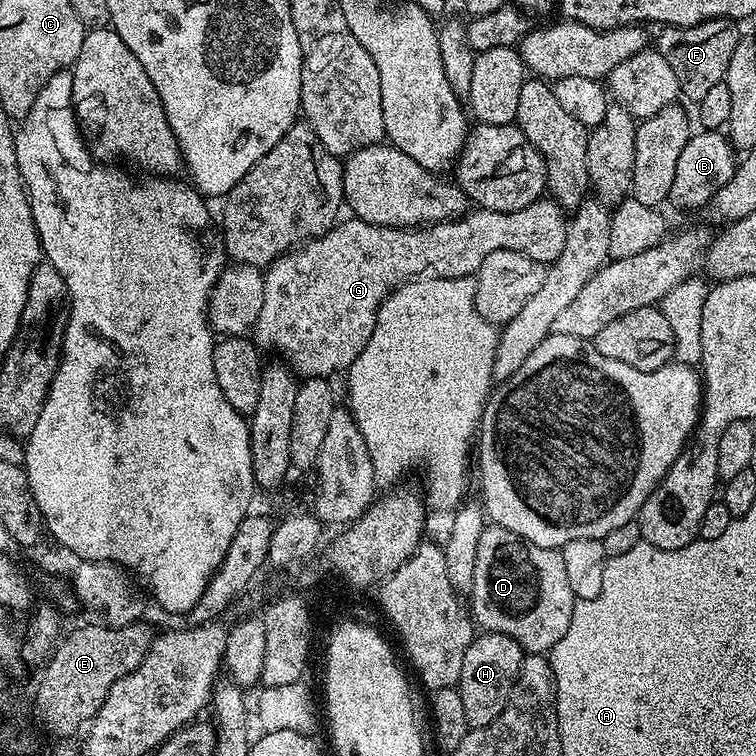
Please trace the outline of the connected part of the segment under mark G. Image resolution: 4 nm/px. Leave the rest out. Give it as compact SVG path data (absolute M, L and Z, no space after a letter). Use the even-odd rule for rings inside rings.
M541 198L535 200L530 206L522 210L513 212L495 212L494 210L472 210L459 220L447 220L445 224L429 224L423 228L383 228L377 224L371 224L365 220L348 218L348 221L337 223L328 229L315 240L307 241L287 252L284 256L279 256L274 263L267 265L264 272L264 297L262 298L262 314L258 314L258 322L252 327L250 336L256 347L260 350L269 348L272 352L277 352L279 359L292 369L293 373L300 378L311 378L322 376L332 378L335 372L343 373L362 354L366 342L370 342L370 334L374 334L374 322L376 321L376 311L384 305L384 300L395 288L408 283L413 278L423 277L425 274L431 274L438 278L469 278L475 277L476 271L494 254L494 250L514 250L518 254L526 254L526 258L534 258L534 262L545 266L552 264L562 254L562 246L566 246L566 230L568 229L568 220L566 219L565 209L558 207L556 201L551 198Z

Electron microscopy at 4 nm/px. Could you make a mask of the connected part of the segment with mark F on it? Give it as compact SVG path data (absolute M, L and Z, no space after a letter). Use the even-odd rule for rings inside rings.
M727 18L705 20L703 24L693 24L690 28L673 28L664 26L659 29L660 37L655 37L654 48L670 62L670 70L674 70L674 78L678 78L680 96L683 99L698 102L706 98L706 93L713 86L723 84L726 66L730 66L730 57L734 54L734 46L738 46L742 32L737 25Z

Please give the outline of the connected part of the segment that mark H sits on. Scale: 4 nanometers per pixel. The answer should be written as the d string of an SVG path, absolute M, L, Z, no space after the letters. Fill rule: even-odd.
M481 631L473 635L466 650L466 658L462 658L462 674L458 685L469 729L490 726L490 722L494 722L494 718L502 714L512 687L516 684L525 655L522 645L506 634Z

